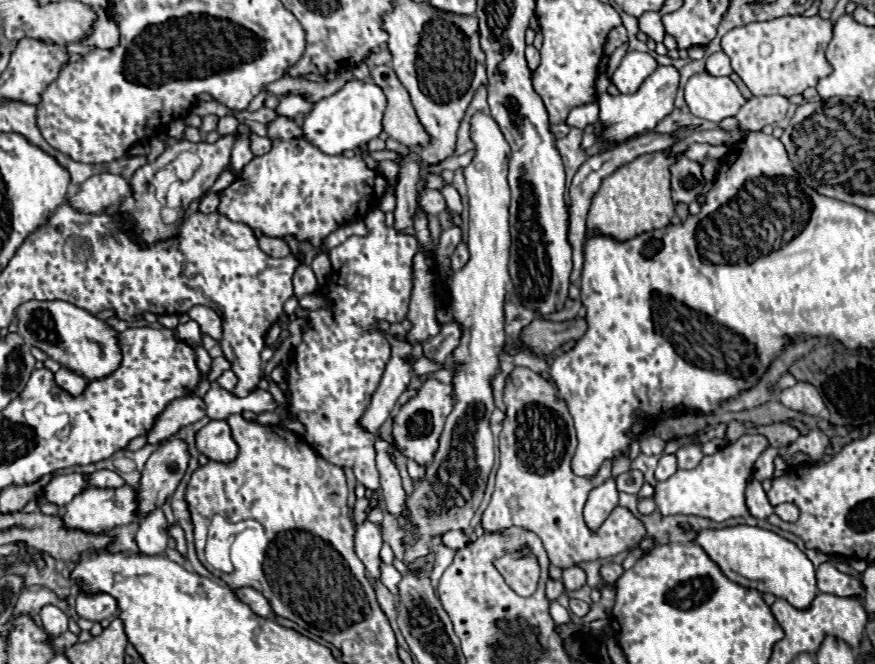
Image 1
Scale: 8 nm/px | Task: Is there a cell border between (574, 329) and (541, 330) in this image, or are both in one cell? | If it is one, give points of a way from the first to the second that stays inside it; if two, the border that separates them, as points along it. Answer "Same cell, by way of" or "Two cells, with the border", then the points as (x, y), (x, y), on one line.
Same cell, by way of (557, 339)

